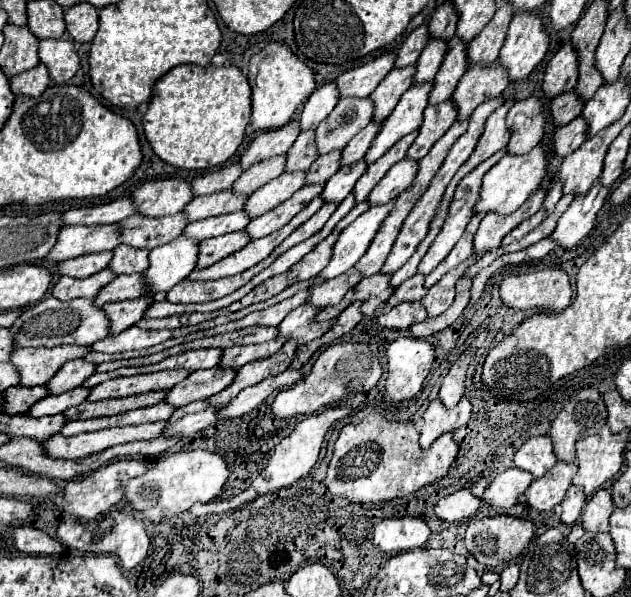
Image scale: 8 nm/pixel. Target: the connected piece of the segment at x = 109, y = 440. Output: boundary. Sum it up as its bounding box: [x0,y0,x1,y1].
[44,422,166,460]

